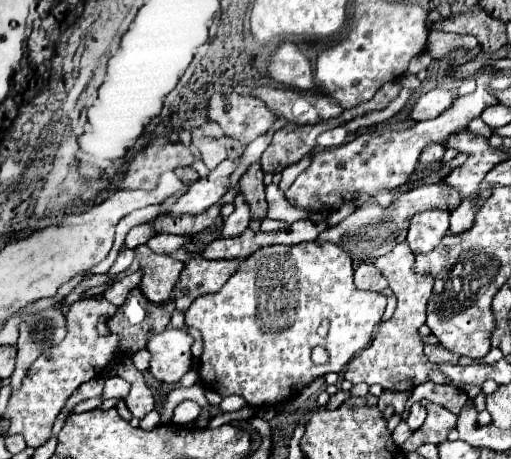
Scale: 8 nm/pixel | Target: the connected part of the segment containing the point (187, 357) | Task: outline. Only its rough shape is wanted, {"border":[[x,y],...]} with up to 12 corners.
{"border":[[184,329],[148,341],[150,373],[178,383],[192,365],[192,337]]}

